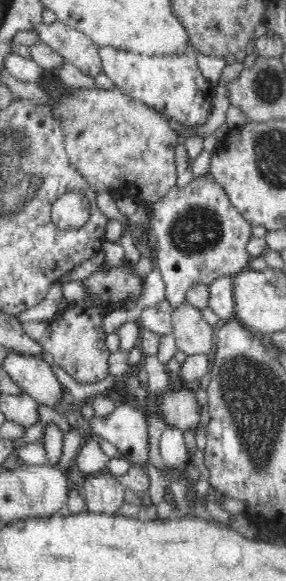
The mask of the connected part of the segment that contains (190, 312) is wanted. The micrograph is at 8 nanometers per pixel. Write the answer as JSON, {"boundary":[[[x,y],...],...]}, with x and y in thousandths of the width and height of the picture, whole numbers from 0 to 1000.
{"boundary":[[[647,516],[601,534],[605,577],[615,596],[657,611],[741,611],[748,568],[706,544],[703,534],[661,525]]]}

